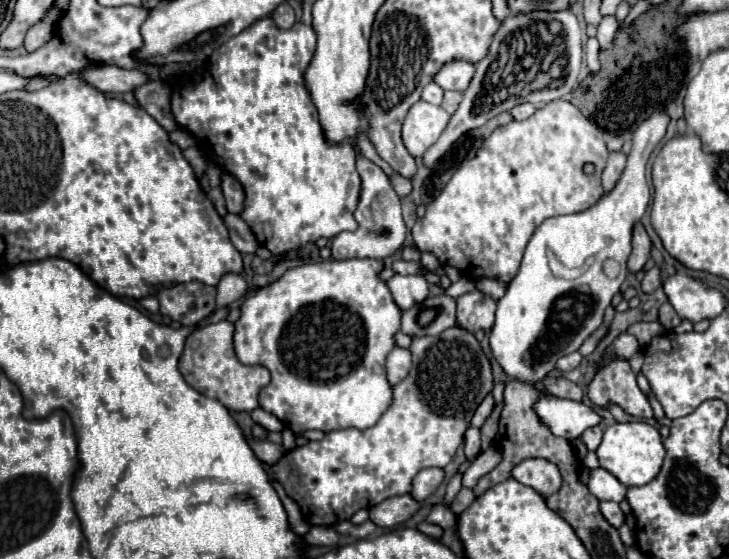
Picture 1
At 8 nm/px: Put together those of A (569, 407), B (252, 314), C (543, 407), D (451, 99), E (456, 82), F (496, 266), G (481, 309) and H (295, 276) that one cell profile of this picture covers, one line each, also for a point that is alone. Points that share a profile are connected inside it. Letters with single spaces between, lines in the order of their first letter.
A C
B H
D
E
F
G

